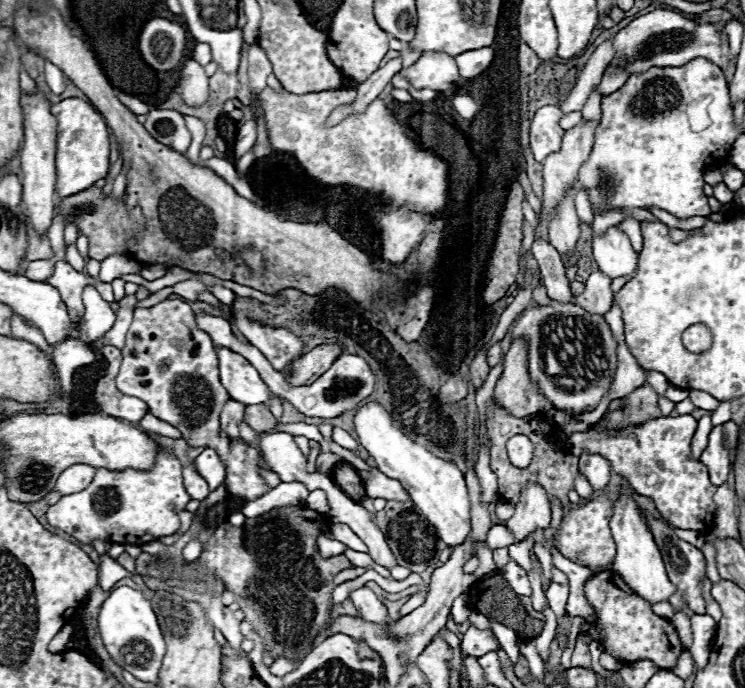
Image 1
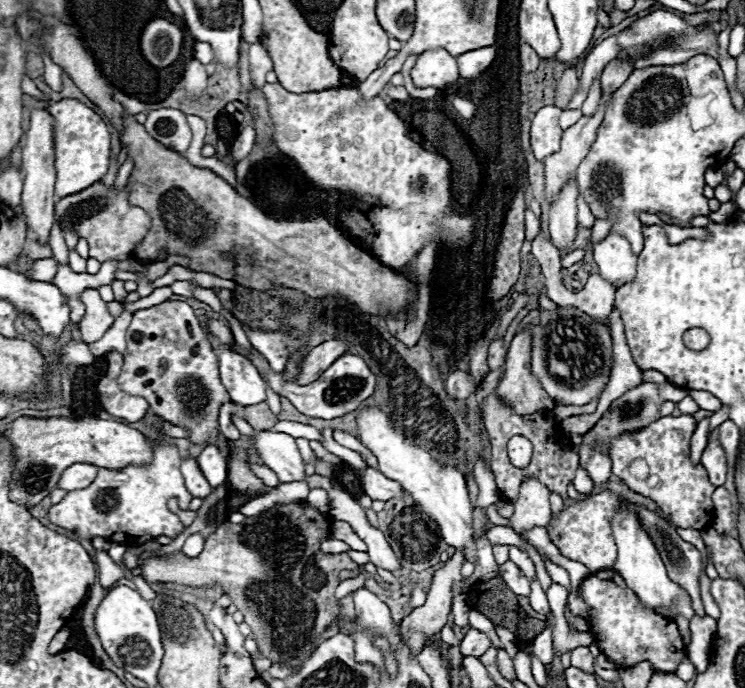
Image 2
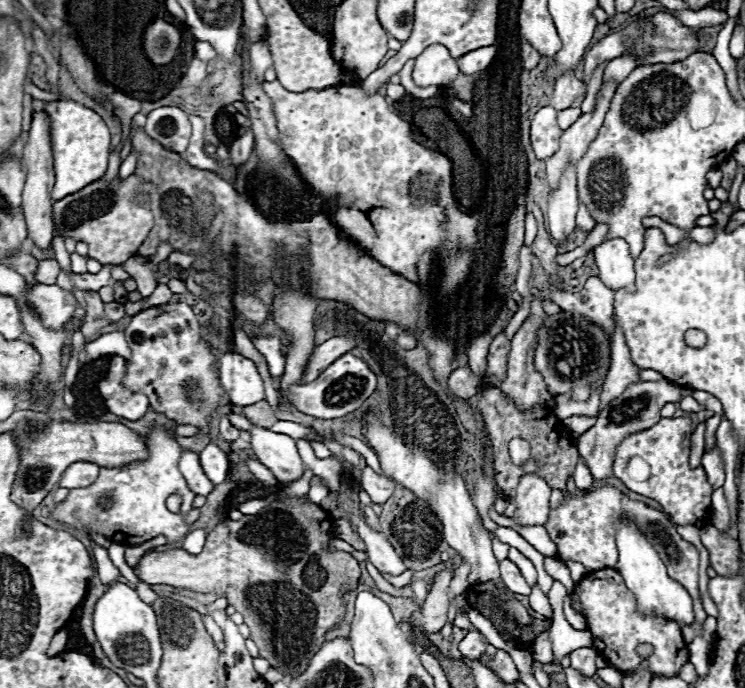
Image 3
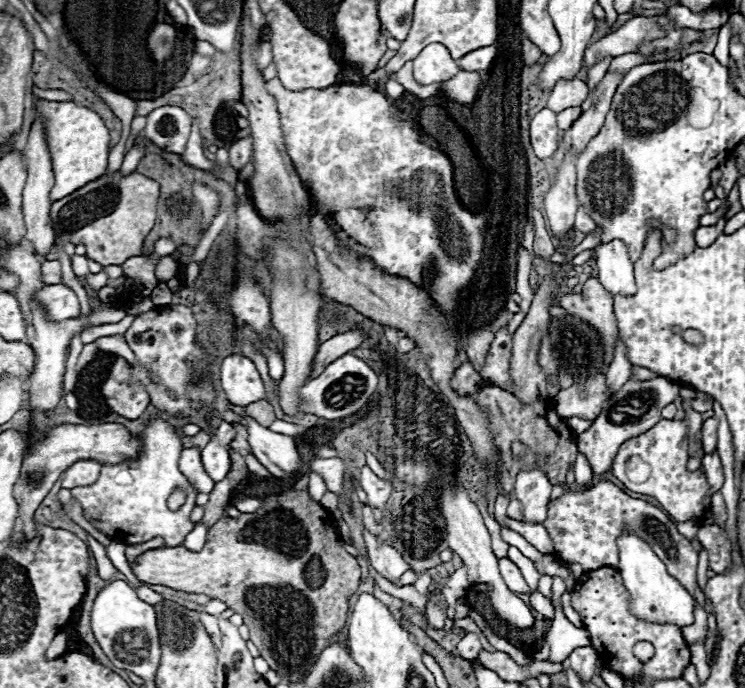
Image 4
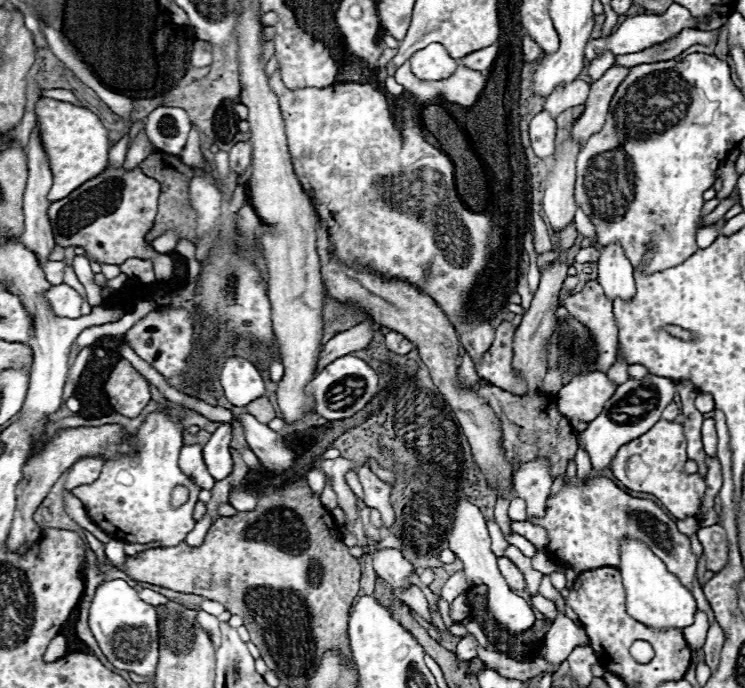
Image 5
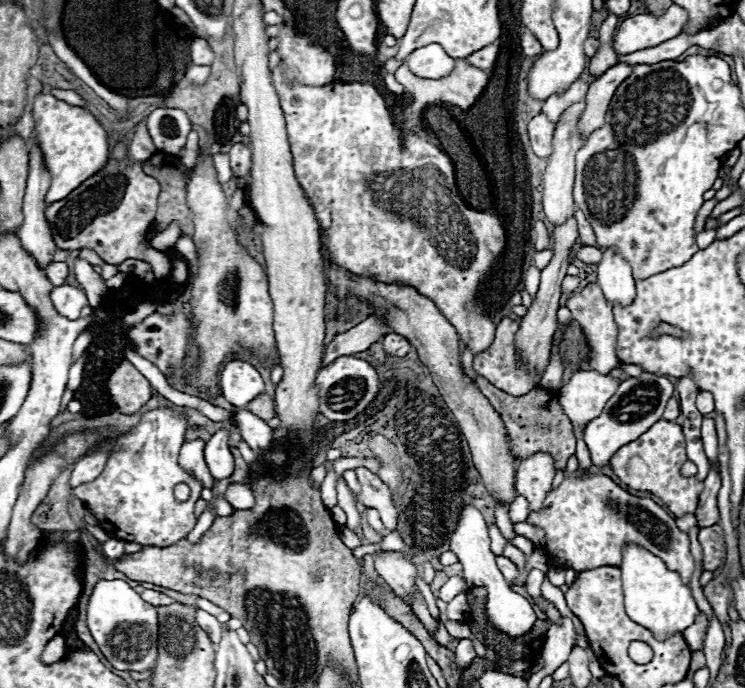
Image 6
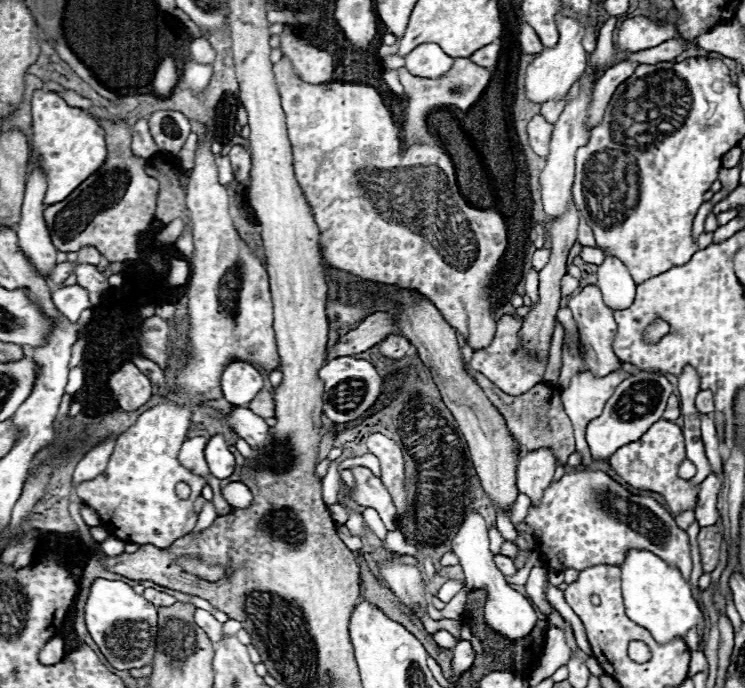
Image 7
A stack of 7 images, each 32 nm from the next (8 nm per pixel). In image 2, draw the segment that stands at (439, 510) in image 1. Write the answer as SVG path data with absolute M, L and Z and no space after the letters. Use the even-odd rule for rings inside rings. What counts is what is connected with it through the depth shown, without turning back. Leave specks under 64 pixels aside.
M366 406L358 418L358 434L360 442L378 458L378 470L400 482L402 488L412 494L416 504L430 516L432 522L438 524L440 536L448 546L464 548L466 560L476 560L476 570L470 576L472 580L490 580L498 576L498 564L492 556L492 546L486 538L474 538L472 532L472 502L468 498L466 480L460 470L454 466L446 466L438 460L434 460L422 446L410 444L408 438L400 432L396 432L390 426L388 416L378 406Z

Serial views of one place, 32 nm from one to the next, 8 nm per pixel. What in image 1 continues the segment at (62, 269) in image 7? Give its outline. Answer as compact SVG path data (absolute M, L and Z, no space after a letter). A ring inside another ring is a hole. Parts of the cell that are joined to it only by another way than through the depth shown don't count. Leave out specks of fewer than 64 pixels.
M34 260L34 262L28 262L28 268L24 272L26 278L30 280L46 280L50 274L52 274L52 266L54 266L54 260Z

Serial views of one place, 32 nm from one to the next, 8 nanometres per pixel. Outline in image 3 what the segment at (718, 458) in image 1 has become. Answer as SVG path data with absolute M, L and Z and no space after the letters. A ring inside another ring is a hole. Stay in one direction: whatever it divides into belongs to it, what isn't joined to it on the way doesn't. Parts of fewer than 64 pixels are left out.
M712 446L710 450L704 452L702 466L708 474L708 482L714 488L720 488L724 484L724 460L722 460L722 452L718 446Z

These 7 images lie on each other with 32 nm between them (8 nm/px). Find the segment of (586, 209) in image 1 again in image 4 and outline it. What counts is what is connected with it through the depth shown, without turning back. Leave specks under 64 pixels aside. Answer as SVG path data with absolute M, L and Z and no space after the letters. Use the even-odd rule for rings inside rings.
M580 206L580 210L578 210L578 214L576 214L576 226L574 226L576 230L580 230L580 232L584 232L584 234L590 234L590 232L594 232L594 228L596 228L596 224L594 224L594 220L584 212L584 208Z

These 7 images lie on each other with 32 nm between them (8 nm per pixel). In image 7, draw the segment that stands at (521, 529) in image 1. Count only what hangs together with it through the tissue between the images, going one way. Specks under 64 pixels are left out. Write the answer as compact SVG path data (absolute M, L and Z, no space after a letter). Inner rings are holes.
M544 448L528 452L528 456L522 456L518 462L518 472L516 472L518 492L526 494L532 506L538 506L544 496L544 490L552 484L554 470L556 470L556 460L552 452Z

